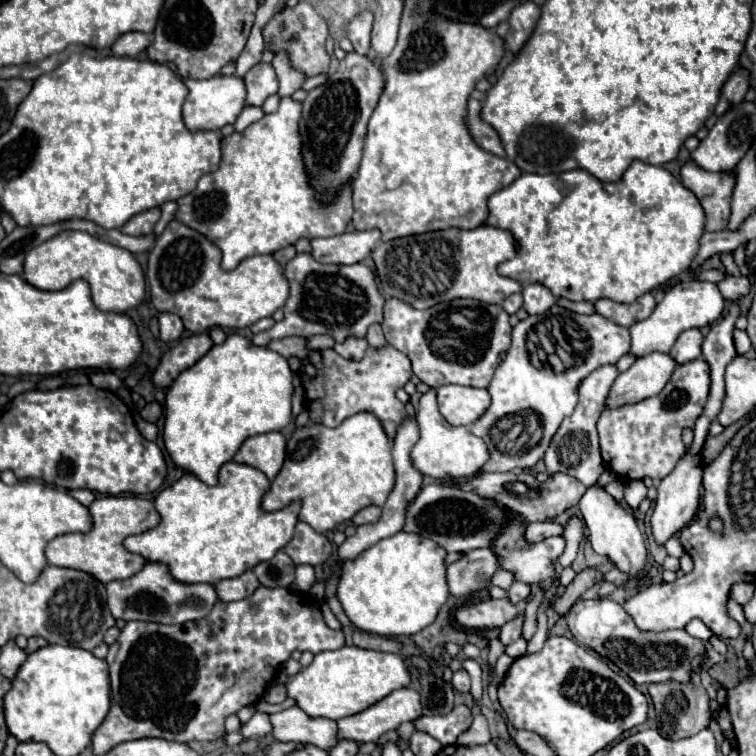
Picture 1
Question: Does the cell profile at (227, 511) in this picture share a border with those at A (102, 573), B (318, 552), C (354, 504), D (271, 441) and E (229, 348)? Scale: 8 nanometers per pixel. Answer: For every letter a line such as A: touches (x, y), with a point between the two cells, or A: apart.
A: touches (141, 533)
B: touches (292, 535)
C: touches (281, 507)
D: touches (252, 467)
E: touches (204, 481)

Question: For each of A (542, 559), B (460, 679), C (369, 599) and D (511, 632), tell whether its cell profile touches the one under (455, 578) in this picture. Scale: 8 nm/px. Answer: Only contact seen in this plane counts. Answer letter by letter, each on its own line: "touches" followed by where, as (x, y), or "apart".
A: touches (499, 557)
B: apart
C: touches (446, 581)
D: apart

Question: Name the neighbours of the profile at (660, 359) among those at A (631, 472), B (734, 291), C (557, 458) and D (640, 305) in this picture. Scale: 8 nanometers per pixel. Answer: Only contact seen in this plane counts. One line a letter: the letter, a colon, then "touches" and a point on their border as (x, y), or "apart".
A: touches (645, 397)
B: apart
C: touches (610, 388)
D: apart

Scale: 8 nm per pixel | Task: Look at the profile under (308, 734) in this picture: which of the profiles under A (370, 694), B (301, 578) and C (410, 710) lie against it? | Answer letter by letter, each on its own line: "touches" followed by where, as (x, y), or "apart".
A: touches (314, 716)
B: apart
C: touches (336, 730)

